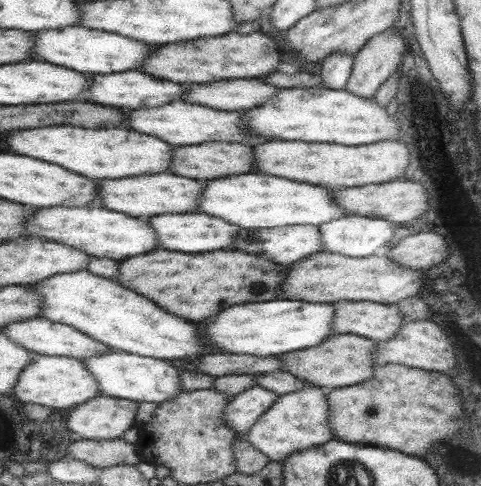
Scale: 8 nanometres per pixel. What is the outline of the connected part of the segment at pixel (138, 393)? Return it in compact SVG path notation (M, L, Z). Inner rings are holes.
M113 351L89 357L84 360L84 363L89 372L99 381L101 394L105 396L133 402L149 401L149 403L158 404L183 392L181 381L179 381L179 371L175 369L174 363L161 359L132 355L131 352Z

